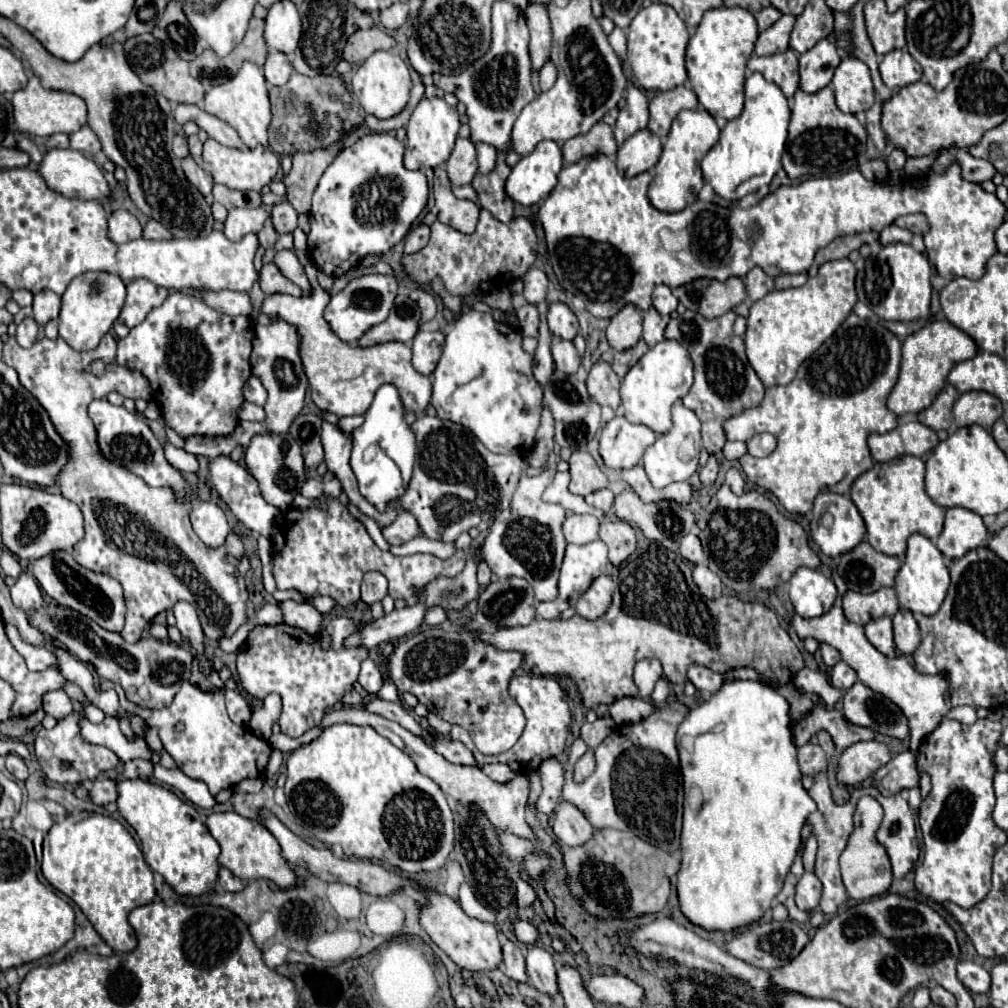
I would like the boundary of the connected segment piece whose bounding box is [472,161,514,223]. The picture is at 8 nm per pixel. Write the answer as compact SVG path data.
M498 161L492 173L476 175L472 181L472 187L480 197L480 207L488 209L502 223L508 223L514 217L514 201L504 191L508 175L510 167L506 161Z

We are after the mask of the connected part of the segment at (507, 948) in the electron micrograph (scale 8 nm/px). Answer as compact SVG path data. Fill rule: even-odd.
M502 939L502 961L504 961L504 973L520 983L528 981L526 975L526 967L524 967L524 955L520 953L520 949L510 941L510 939Z

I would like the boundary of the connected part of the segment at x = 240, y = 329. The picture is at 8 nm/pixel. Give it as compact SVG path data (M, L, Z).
M170 291L168 297L166 297L166 301L164 301L160 307L152 309L152 311L148 313L148 317L146 317L140 325L136 325L136 327L130 329L130 333L128 333L126 337L118 339L118 351L116 351L114 363L116 363L116 365L122 365L122 367L128 367L128 369L136 369L136 371L140 371L140 373L148 379L148 383L150 383L150 387L152 387L152 395L154 395L156 403L160 405L164 423L166 423L170 429L174 429L182 439L188 439L188 437L192 437L192 435L212 435L212 437L218 437L218 435L230 435L230 433L236 429L236 425L238 425L236 411L238 411L240 405L244 403L242 387L244 387L244 383L246 383L248 377L250 377L250 351L252 351L252 343L250 343L250 341L252 341L252 323L250 323L248 317L242 317L242 315L238 315L238 317L222 315L222 313L218 313L218 311L212 311L206 303L200 303L200 299L198 299L194 293L190 293L190 291Z

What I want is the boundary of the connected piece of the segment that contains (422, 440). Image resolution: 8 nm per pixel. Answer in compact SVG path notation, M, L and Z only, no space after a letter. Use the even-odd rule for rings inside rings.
M422 415L412 429L418 439L418 457L408 491L400 503L410 511L426 537L454 543L460 533L470 531L480 521L490 521L510 505L520 475L528 461L520 455L496 455L488 451L468 429Z

